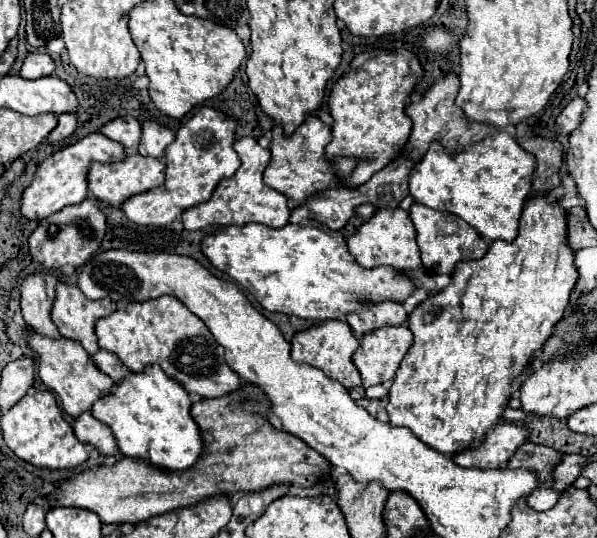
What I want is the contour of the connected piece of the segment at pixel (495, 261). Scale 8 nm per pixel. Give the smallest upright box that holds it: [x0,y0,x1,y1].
[386,196,578,456]

